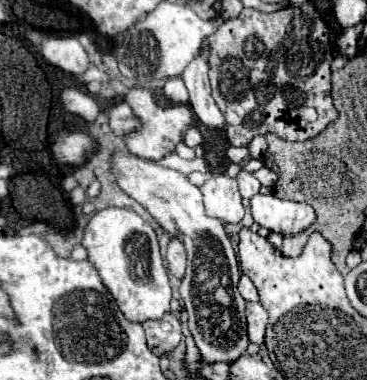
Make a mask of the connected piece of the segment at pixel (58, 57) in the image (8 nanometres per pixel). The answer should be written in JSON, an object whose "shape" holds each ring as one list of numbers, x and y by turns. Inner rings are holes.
{"shape":[[45,37,41,53,51,65,75,77,83,75,89,67,89,57,77,37]]}

